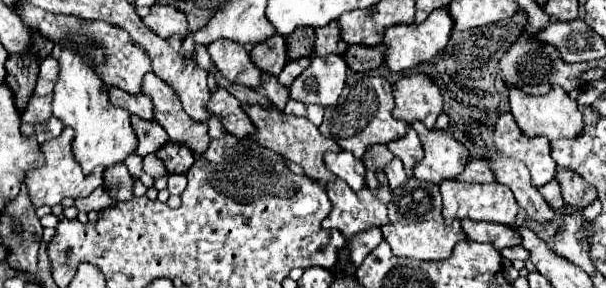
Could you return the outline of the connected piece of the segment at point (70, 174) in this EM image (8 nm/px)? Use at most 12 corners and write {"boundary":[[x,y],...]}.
{"boundary":[[73,129],[41,145],[45,163],[27,173],[35,207],[85,197],[104,181],[104,167],[83,175]]}

